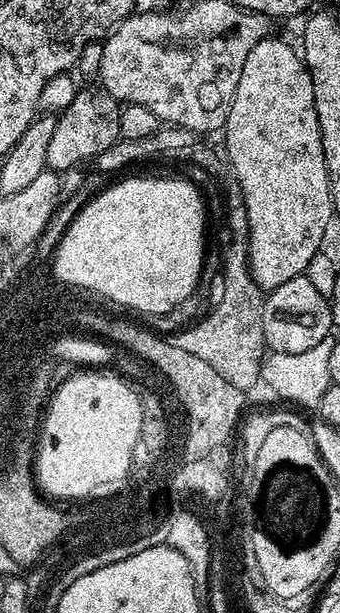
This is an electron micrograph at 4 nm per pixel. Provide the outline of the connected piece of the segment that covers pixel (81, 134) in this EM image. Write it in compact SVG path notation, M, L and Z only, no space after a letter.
M102 87L95 89L83 89L63 109L63 114L58 114L53 129L53 136L49 142L49 155L47 156L46 168L51 171L64 171L75 166L82 166L83 161L90 162L96 158L101 151L113 147L113 143L120 140L119 111L121 105L115 101L113 95L109 94Z

